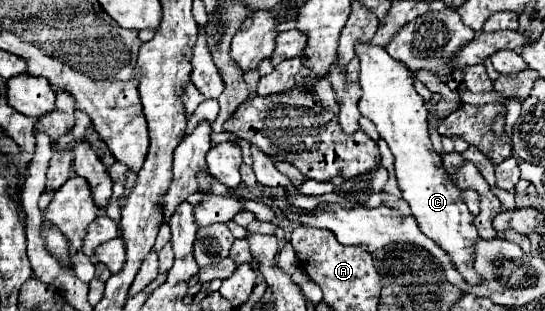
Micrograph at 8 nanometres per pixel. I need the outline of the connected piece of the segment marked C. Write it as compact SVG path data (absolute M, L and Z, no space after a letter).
M357 43L355 45L355 55L361 63L361 69L359 69L359 85L361 85L361 99L359 99L359 111L361 115L369 117L375 125L377 125L377 131L379 135L387 141L393 157L395 157L395 175L397 175L397 183L399 183L399 189L403 191L403 199L409 203L411 207L411 215L415 215L421 231L429 237L429 239L435 239L439 247L443 247L449 255L451 255L451 261L455 263L455 267L459 269L459 273L463 275L465 281L469 283L479 283L481 277L477 273L473 273L473 243L477 241L477 229L473 227L473 215L469 213L467 205L463 203L461 199L461 191L459 187L451 181L451 177L447 175L447 171L443 169L441 165L441 157L433 151L433 145L431 145L431 139L429 139L429 131L427 131L427 107L425 107L425 101L421 99L421 95L415 91L413 87L413 77L411 77L411 71L395 61L383 47L379 45L371 45L371 43Z

